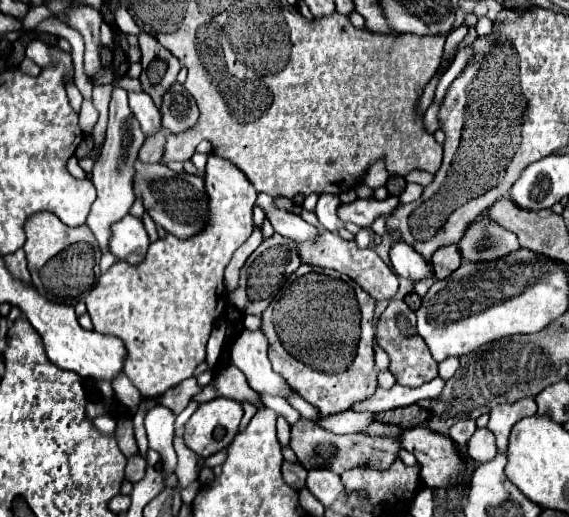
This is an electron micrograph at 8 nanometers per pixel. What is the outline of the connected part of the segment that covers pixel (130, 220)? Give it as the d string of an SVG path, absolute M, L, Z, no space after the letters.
M129 214L113 226L113 242L109 242L109 252L117 260L137 266L145 258L149 246L151 240L141 218Z

